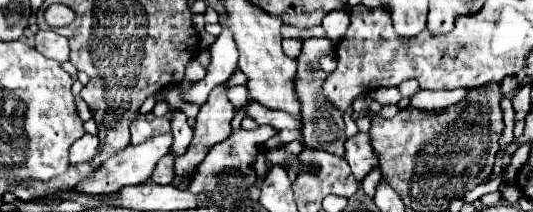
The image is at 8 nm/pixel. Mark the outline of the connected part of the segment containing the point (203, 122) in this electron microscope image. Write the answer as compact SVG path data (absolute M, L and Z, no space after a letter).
M219 86L213 88L207 102L201 106L197 114L195 124L195 136L183 156L175 160L175 172L181 178L187 178L193 174L195 166L203 162L209 148L217 142L225 140L231 134L231 120L235 116L235 108L227 98L229 88Z

